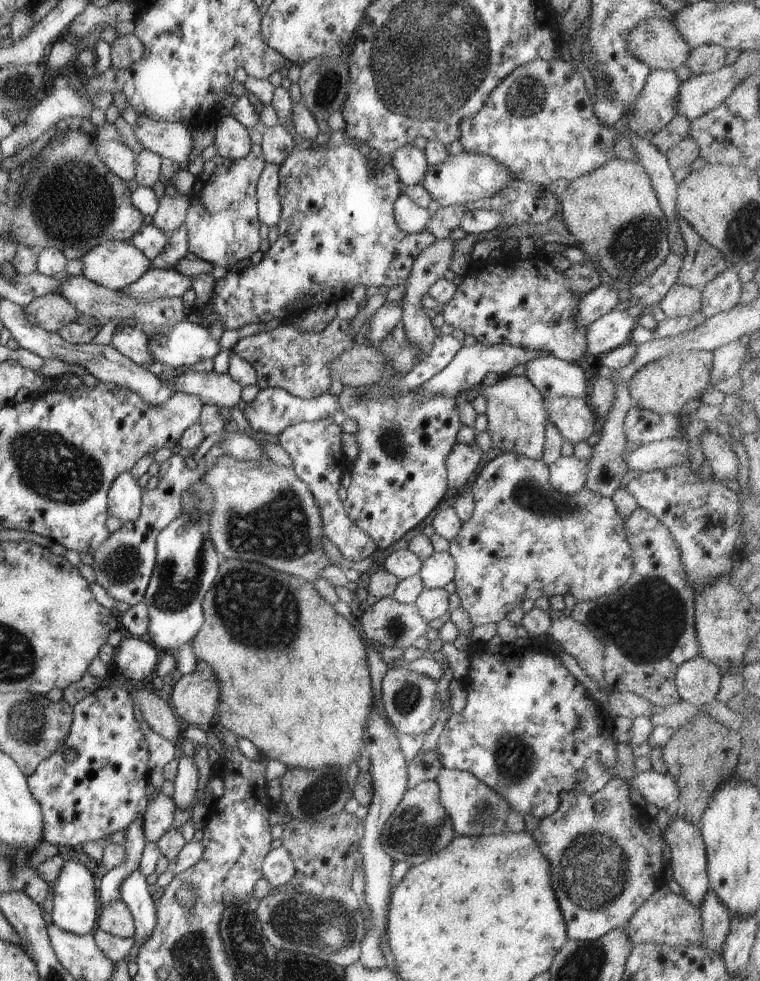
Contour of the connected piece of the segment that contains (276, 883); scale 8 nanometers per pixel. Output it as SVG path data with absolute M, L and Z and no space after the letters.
M283 846L271 849L263 860L261 868L263 877L268 880L271 887L276 890L286 886L296 874L295 864L290 853Z

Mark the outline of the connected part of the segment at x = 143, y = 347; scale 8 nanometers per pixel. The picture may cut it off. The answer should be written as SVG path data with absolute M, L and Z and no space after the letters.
M126 325L116 329L110 344L136 364L146 366L154 361L148 346L148 336L140 326Z

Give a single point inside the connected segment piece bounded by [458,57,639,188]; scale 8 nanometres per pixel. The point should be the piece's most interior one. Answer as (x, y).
(539, 122)

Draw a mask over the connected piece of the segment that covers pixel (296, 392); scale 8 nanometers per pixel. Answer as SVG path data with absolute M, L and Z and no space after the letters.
M339 317L317 333L303 333L290 324L278 325L269 332L239 340L232 350L256 371L258 388L281 388L292 396L310 400L329 392L333 381L331 362L356 344L350 326L350 320Z

